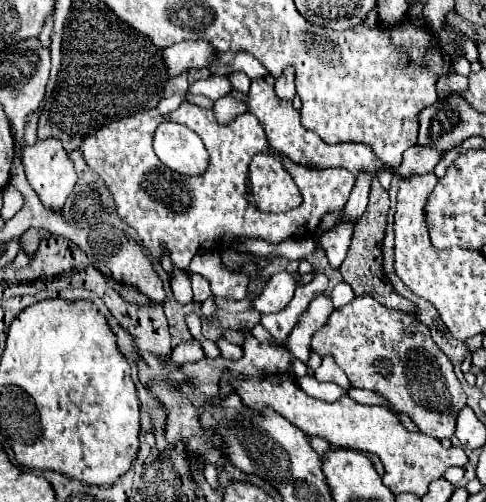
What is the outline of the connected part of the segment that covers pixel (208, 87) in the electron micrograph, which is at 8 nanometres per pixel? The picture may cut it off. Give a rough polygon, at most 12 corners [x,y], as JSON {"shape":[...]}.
{"shape":[[212,74],[190,86],[190,94],[218,100],[232,90],[228,76]]}

